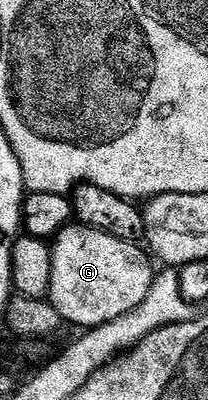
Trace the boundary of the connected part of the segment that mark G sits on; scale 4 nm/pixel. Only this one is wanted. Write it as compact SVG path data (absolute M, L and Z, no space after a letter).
M82 224L66 226L61 233L56 234L51 246L51 255L53 280L49 300L53 308L57 308L64 323L71 325L72 322L75 326L83 326L79 328L100 326L109 320L117 320L117 316L125 316L125 312L133 312L133 308L137 308L137 304L141 304L141 300L149 296L149 288L157 273L156 267L151 267L152 259L142 245L117 240L117 236L109 236Z

